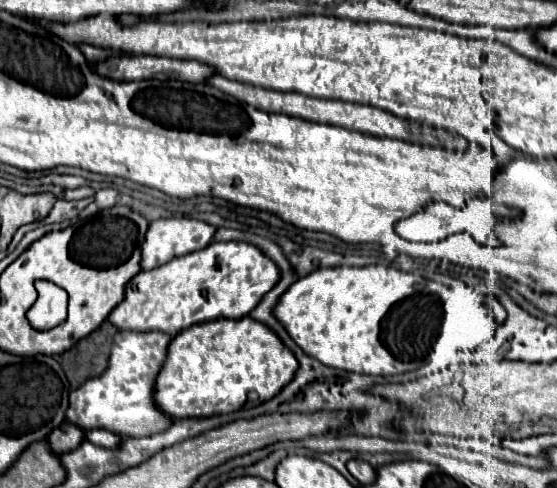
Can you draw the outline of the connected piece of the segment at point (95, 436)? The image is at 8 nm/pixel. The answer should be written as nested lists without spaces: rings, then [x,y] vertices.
[[[93,428],[85,432],[85,440],[93,442],[93,444],[101,444],[101,448],[117,448],[117,444],[121,444],[121,436],[105,430],[105,428]]]

